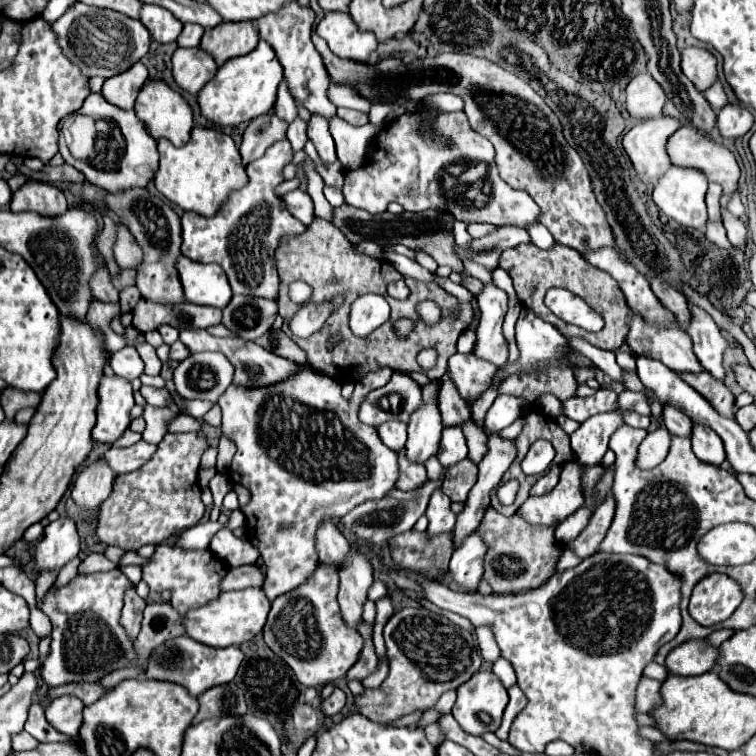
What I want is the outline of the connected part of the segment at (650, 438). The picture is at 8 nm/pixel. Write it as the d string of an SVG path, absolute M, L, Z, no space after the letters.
M659 427L657 431L649 433L643 443L639 445L639 453L637 453L637 459L635 459L635 465L639 469L653 469L655 465L659 465L667 451L669 451L669 433L665 427Z

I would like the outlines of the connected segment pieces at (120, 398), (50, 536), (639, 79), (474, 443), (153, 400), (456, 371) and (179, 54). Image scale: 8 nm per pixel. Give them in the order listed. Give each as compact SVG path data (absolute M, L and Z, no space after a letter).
M103 375L99 381L97 397L97 421L91 435L99 443L113 443L123 435L131 421L129 411L135 405L131 383L117 375Z
M59 517L45 527L45 533L35 549L35 561L39 569L61 569L67 561L79 555L79 535L75 521Z
M641 73L631 79L625 89L625 109L631 117L645 121L651 117L659 117L665 105L665 93L657 85L657 81L649 73Z
M473 419L465 421L465 423L461 425L461 429L463 429L465 439L467 439L467 449L469 449L471 461L479 463L479 461L483 459L483 453L487 451L487 445L485 445L485 441L487 441L487 439L485 439L485 431L483 431L481 427L477 427L477 425L473 423Z
M143 385L141 395L153 407L167 407L167 403L171 401L171 393L167 389L155 389L155 387L145 387Z
M455 353L449 359L449 373L451 379L455 381L461 397L465 399L467 405L473 405L473 401L487 391L495 377L497 367L491 365L489 361L481 361L475 355L461 355Z
M177 49L173 53L173 79L189 95L197 95L201 87L215 77L217 65L203 49Z

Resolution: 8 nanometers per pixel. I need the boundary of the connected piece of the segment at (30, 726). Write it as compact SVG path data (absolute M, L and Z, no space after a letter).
M37 703L37 705L31 705L29 709L29 717L27 717L27 723L25 723L25 731L29 735L33 735L39 743L53 743L53 741L59 741L59 743L75 743L73 737L65 735L65 733L59 733L47 719L45 719L45 713L43 713L43 707Z

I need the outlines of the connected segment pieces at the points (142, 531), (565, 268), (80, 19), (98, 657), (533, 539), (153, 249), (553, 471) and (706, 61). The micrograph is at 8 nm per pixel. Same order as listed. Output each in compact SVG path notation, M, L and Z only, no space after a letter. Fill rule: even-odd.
M167 433L159 443L155 457L137 471L117 475L111 495L99 505L95 535L121 549L137 551L143 545L159 545L161 541L193 527L205 513L197 471L203 451L207 449L205 435L199 433Z
M523 243L519 247L513 247L513 249L505 249L501 253L501 261L499 261L499 267L505 269L509 273L509 277L513 279L513 287L517 291L517 297L519 301L533 309L539 317L543 317L545 321L551 321L551 325L555 325L563 335L569 335L569 337L583 337L587 341L591 341L595 347L599 349L607 349L607 351L615 351L617 347L623 345L627 333L629 333L629 323L633 319L633 313L625 301L625 295L623 291L619 289L617 281L603 269L597 269L593 265L589 265L579 251L571 249L571 247L565 247L561 243L555 243L555 247L543 251L539 247L535 247L533 243ZM551 287L563 287L579 297L583 297L603 319L605 319L605 327L597 333L591 333L577 327L577 325L569 325L565 321L561 321L557 315L553 315L547 305L543 303L545 299L545 293L547 289Z
M77 3L75 9L71 9L71 13L65 13L59 21L55 21L53 27L55 33L59 35L59 45L65 57L77 63L83 69L83 73L87 73L87 77L95 77L95 75L113 77L127 71L143 55L147 55L151 43L151 35L141 21L111 9L99 9L83 3Z
M113 569L105 573L77 575L65 587L45 593L39 609L53 623L53 641L39 677L49 687L71 681L99 681L113 669L121 669L135 659L133 643L119 625L123 595L129 587L133 587L133 583L119 569Z
M493 507L485 511L485 517L479 525L479 533L487 545L485 579L489 581L495 593L529 591L543 585L555 573L563 545L557 543L553 531L555 527L551 529L541 525L529 525L519 511L511 517L497 513Z
M129 189L123 193L107 193L107 205L119 215L121 223L129 227L131 235L137 239L139 247L145 253L143 263L137 269L137 287L143 297L163 303L177 305L183 303L183 289L179 281L179 273L175 269L175 261L181 255L181 223L179 215L165 203L163 197L151 195L147 189Z
M551 465L547 475L543 475L531 489L531 495L547 495L553 491L553 487L559 481L559 473L561 473L561 465Z
M689 47L681 51L681 69L687 75L687 79L703 93L717 81L717 69L715 69L715 57L699 47Z

